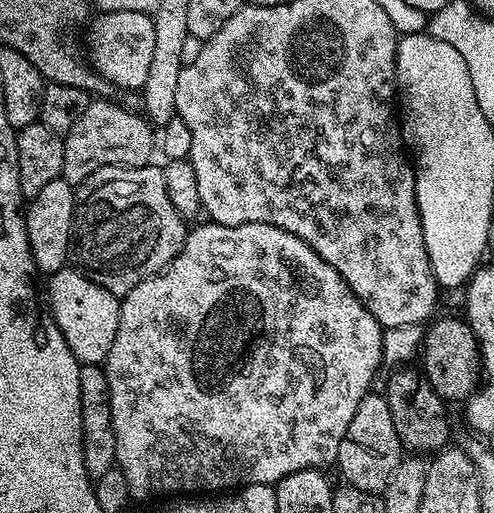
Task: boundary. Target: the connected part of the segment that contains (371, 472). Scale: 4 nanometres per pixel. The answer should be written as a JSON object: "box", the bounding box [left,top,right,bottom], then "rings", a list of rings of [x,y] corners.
{"box":[335,395,402,494],"rings":[[[384,395],[365,396],[351,418],[351,426],[347,426],[347,434],[343,434],[343,442],[339,442],[335,468],[341,471],[341,476],[345,479],[342,481],[348,487],[379,494],[387,486],[391,470],[395,470],[402,458],[401,439],[399,434],[395,434],[395,422],[391,422],[391,410]]]}

